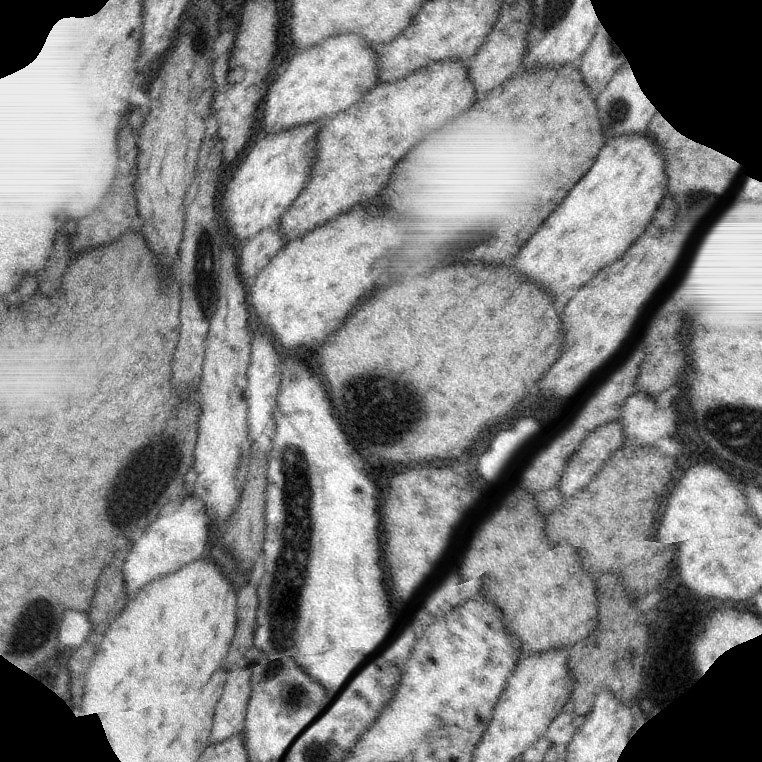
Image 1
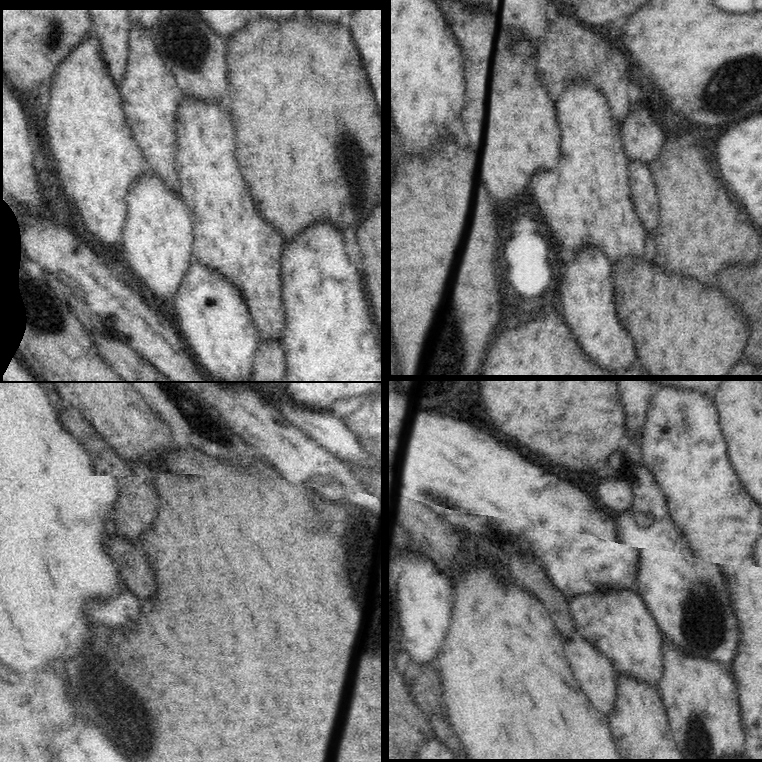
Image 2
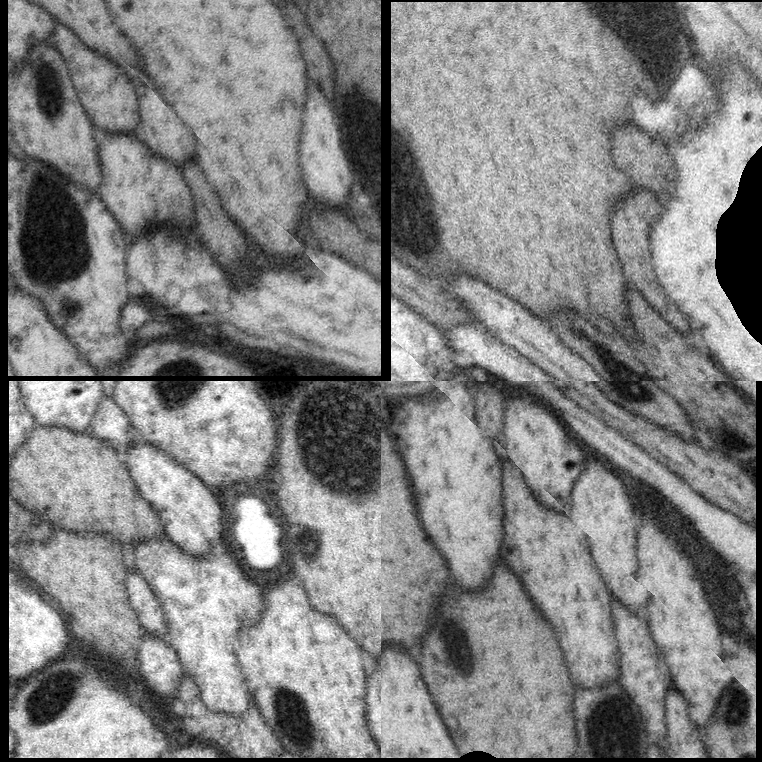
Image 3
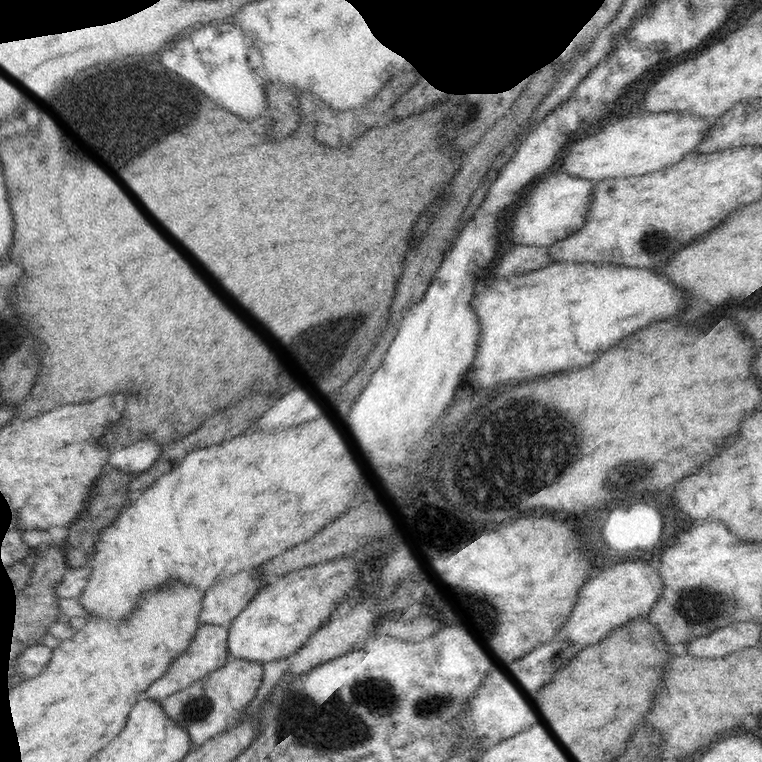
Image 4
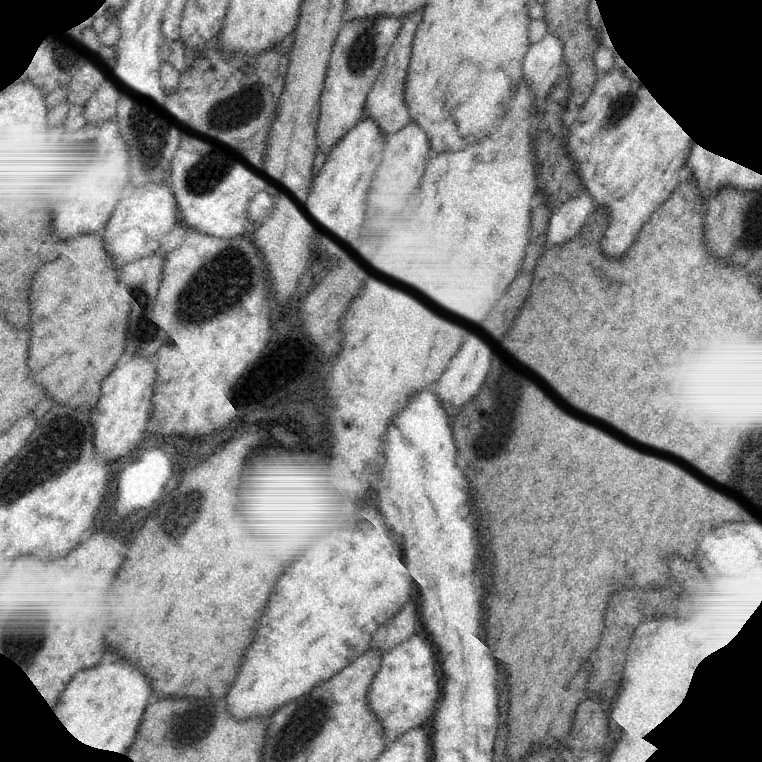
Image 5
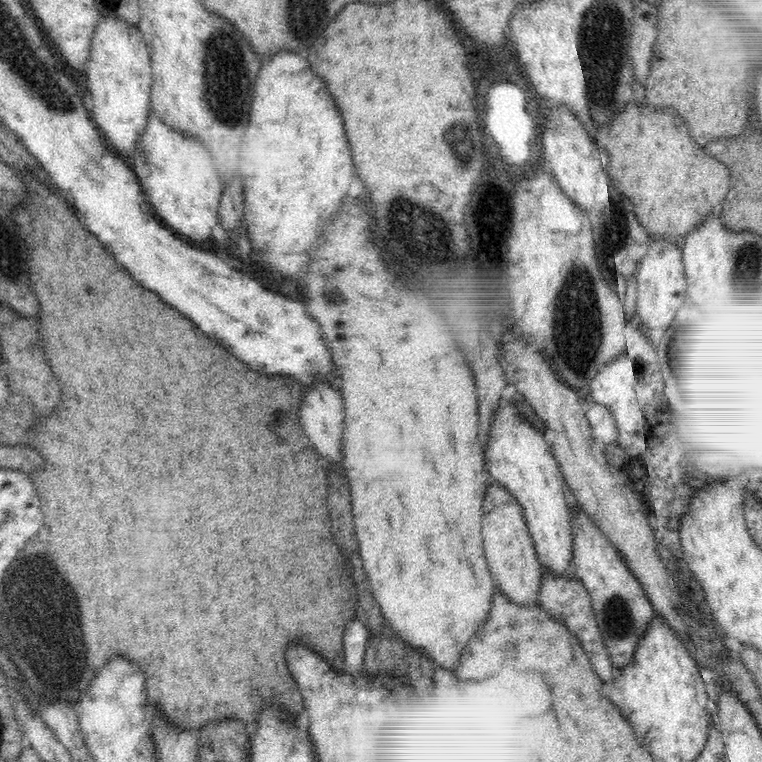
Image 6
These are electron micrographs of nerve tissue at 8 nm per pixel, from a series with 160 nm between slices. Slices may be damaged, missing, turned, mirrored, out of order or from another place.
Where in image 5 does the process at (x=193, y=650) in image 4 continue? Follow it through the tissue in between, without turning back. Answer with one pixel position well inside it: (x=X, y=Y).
(x=385, y=104)

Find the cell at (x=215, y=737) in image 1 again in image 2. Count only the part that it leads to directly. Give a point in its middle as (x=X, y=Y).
(x=594, y=672)

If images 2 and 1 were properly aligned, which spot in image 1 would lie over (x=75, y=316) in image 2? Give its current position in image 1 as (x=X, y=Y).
(x=225, y=41)

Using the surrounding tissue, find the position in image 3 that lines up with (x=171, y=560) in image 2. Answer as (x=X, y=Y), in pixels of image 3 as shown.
(x=578, y=146)

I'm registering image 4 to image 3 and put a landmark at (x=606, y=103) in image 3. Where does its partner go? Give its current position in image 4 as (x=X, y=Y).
(x=202, y=159)

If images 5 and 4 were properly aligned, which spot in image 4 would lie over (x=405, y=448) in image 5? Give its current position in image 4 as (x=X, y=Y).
(x=436, y=370)

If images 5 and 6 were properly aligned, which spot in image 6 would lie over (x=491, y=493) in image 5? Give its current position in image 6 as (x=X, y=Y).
(x=242, y=395)

